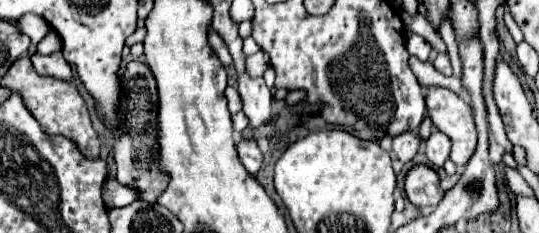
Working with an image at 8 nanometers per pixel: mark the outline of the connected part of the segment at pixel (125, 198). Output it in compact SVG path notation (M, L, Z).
M109 178L103 188L103 200L109 208L113 206L125 206L131 204L137 196L133 196L133 188L125 188L115 182L115 178Z

